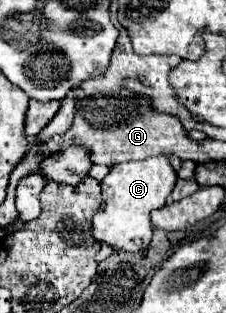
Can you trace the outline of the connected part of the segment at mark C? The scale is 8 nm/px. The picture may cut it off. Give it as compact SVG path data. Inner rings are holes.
M167 155L147 157L143 161L115 163L101 181L103 203L97 215L93 217L93 237L115 249L125 249L133 253L145 249L151 241L151 231L153 231L149 213L153 209L161 209L167 203L175 187L175 181L177 173Z

